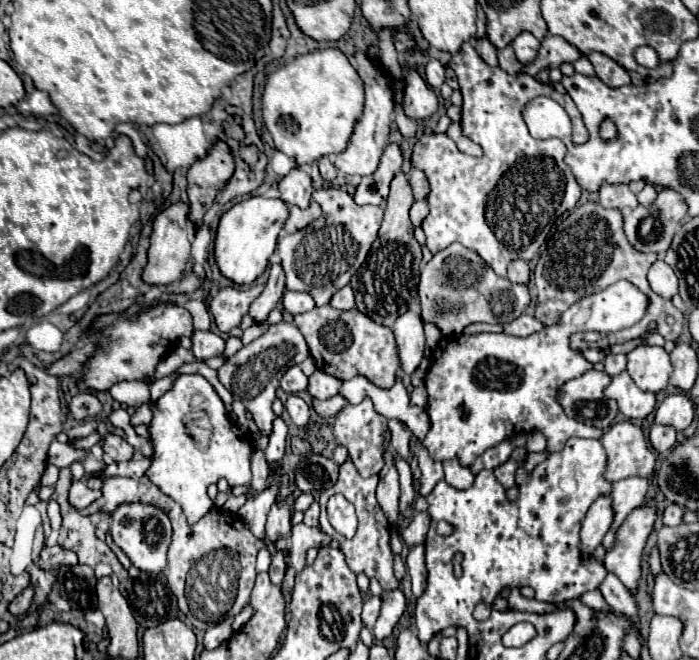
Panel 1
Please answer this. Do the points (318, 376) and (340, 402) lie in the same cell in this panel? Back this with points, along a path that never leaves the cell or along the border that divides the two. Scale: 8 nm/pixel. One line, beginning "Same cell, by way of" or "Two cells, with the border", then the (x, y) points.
Two cells, with the border (314, 398), (325, 400), (340, 394)

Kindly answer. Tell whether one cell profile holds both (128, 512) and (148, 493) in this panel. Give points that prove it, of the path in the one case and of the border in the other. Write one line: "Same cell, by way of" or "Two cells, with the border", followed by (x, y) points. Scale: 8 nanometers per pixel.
Two cells, with the border (109, 515), (114, 511), (114, 508), (118, 507), (118, 504), (134, 503), (135, 501), (153, 504), (167, 514)

